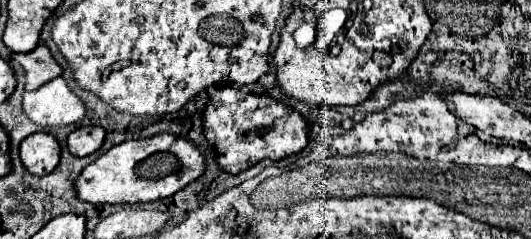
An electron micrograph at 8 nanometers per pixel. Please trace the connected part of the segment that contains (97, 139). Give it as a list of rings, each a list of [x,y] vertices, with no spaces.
[[[80,126],[68,136],[68,148],[74,156],[88,156],[96,152],[106,138],[106,130],[100,126]]]

